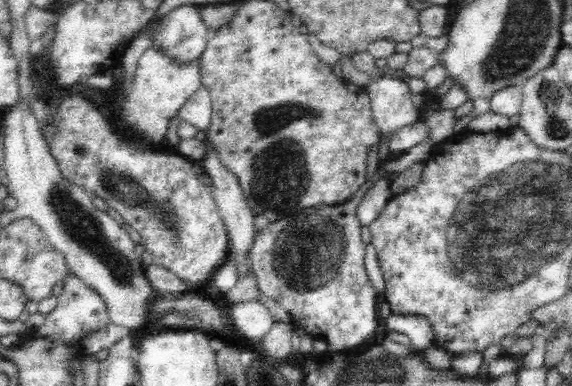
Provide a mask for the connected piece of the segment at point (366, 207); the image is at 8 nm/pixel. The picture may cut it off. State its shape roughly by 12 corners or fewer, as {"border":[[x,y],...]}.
{"border":[[385,173],[371,184],[357,206],[363,226],[381,214],[393,198],[393,175]]}

